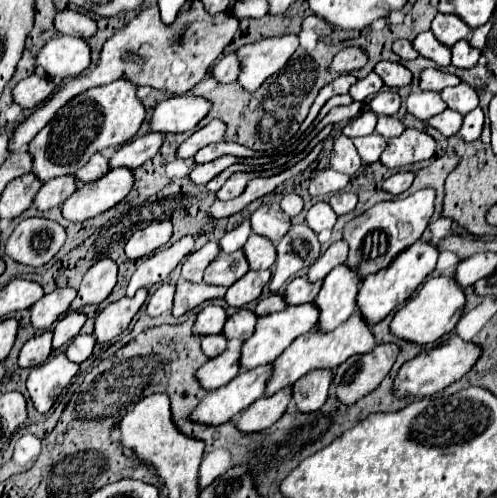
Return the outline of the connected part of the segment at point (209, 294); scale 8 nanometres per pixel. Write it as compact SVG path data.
M178 280L176 284L176 294L174 294L174 308L172 314L178 318L182 314L186 314L188 310L208 302L208 300L216 300L216 298L224 298L226 288L224 286L210 286L210 284L192 284L186 280Z

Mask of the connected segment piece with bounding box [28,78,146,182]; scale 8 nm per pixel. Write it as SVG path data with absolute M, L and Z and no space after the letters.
M122 78L106 86L90 88L70 100L70 104L66 104L62 112L58 112L28 144L28 152L34 160L34 168L30 172L38 176L40 182L74 174L90 160L92 154L128 142L138 132L144 118L146 110L136 98L136 86L132 82Z

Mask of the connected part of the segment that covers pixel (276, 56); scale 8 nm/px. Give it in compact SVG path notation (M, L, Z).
M288 34L280 38L266 38L248 46L242 46L238 54L238 62L242 64L238 74L238 84L246 88L246 92L254 92L268 76L276 74L286 66L294 50L298 48L298 36Z

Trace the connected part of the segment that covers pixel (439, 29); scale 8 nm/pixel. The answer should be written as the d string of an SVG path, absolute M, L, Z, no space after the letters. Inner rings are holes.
M436 14L430 30L448 48L460 40L466 40L470 34L470 28L466 26L466 22L462 22L458 16L452 16L452 14Z

